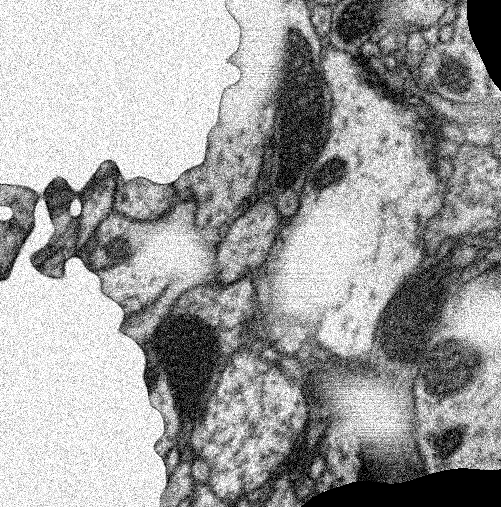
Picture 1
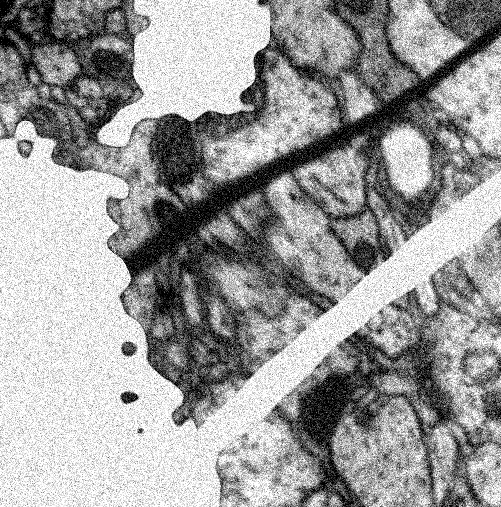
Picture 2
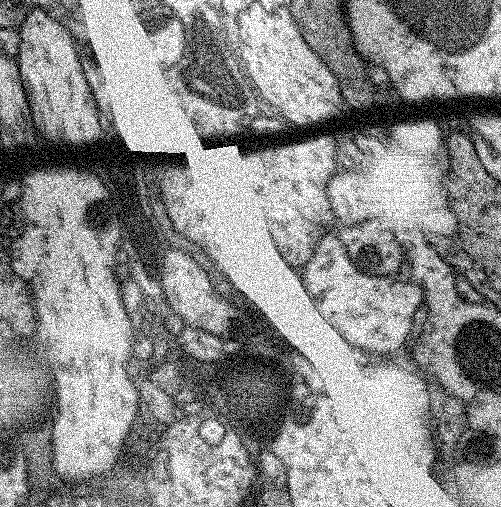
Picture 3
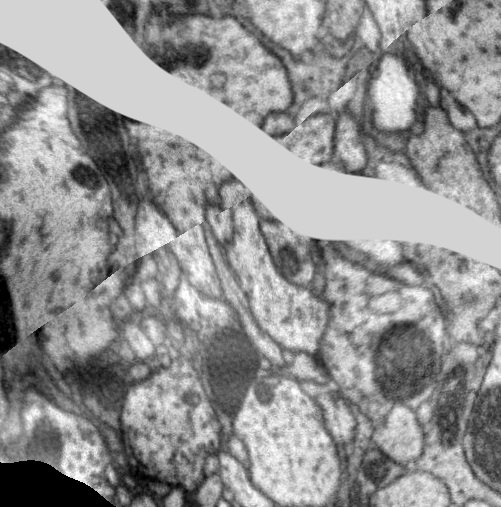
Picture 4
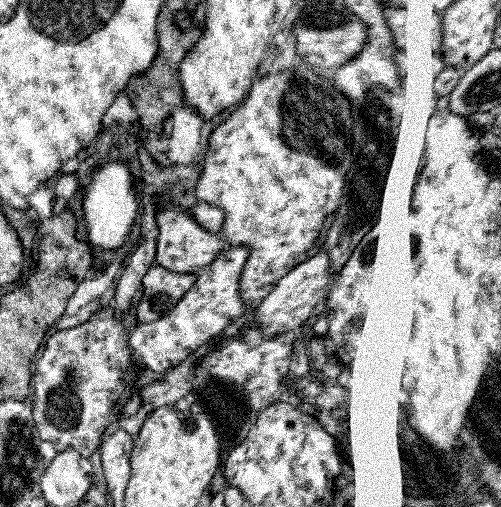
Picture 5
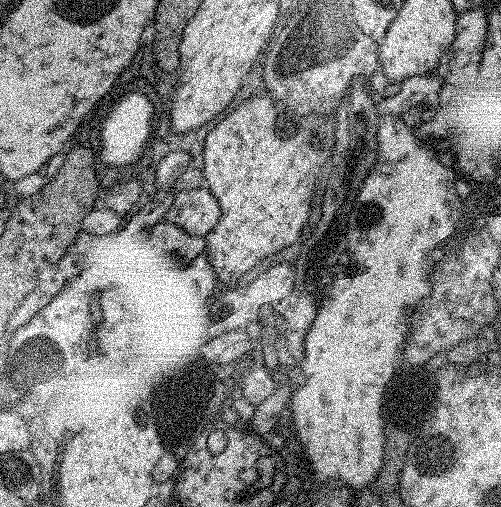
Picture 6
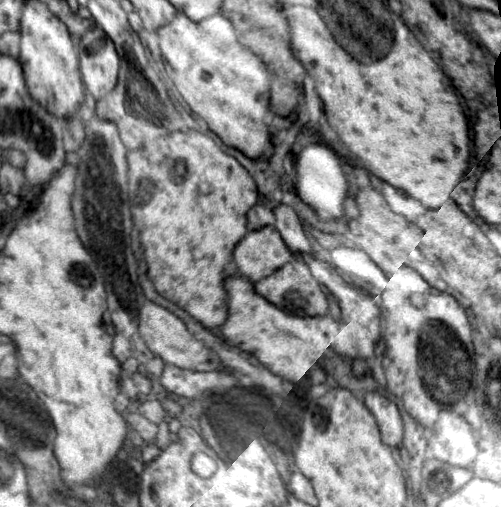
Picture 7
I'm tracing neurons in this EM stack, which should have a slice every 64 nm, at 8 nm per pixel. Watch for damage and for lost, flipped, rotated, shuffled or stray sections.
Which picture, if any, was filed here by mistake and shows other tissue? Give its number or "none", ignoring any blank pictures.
none

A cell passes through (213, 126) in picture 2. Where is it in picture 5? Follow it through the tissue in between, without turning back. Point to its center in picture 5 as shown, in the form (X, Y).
(280, 168)

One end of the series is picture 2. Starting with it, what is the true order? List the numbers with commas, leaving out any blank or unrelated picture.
2, 5, 1, 4, 7, 3, 6

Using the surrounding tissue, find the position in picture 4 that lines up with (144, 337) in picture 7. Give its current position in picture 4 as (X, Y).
(141, 248)

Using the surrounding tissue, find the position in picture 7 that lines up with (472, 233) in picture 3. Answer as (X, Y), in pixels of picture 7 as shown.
(387, 262)

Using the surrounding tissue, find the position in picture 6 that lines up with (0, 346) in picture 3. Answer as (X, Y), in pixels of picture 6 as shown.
(442, 373)

